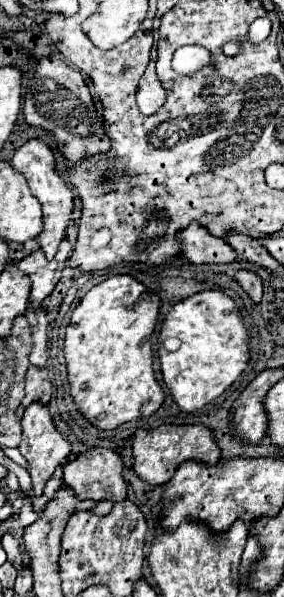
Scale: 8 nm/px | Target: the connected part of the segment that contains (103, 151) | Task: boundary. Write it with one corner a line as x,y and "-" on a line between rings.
45,57
39,61
35,75
25,87
23,113
29,125
43,127
55,135
59,149
73,165
89,155
107,155
111,151
105,121
95,111
95,103
83,75
57,57

